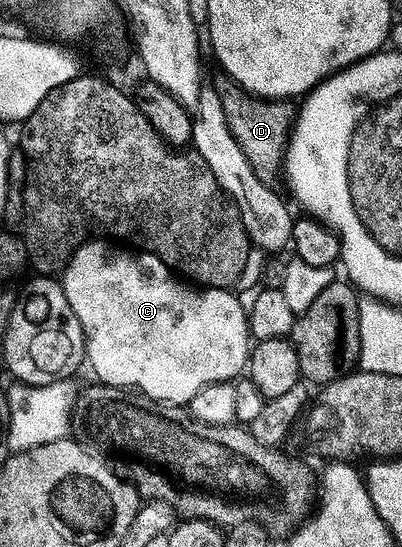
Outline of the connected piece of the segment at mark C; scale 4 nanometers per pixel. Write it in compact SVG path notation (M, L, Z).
M111 242L82 244L63 269L61 283L87 335L86 363L89 368L91 364L100 385L134 390L167 406L185 406L210 384L226 384L248 371L253 347L249 312L234 291L192 286L150 252L128 250Z

